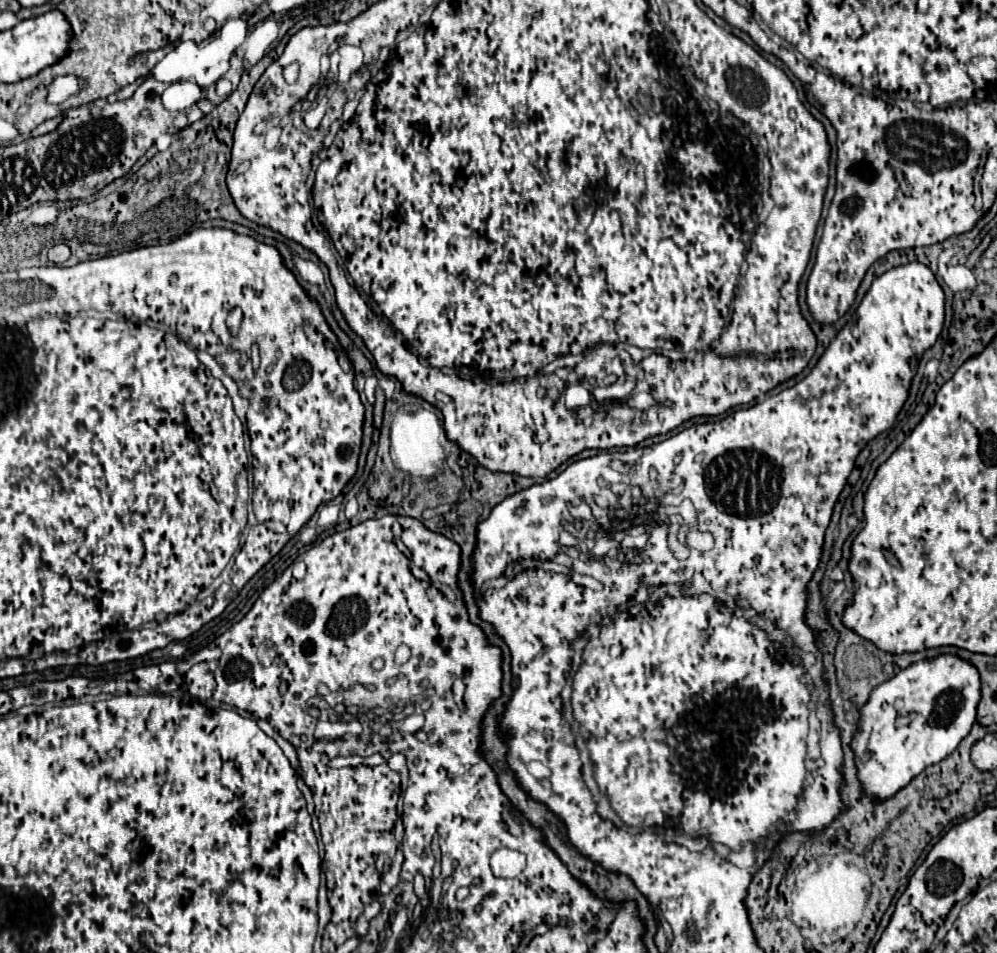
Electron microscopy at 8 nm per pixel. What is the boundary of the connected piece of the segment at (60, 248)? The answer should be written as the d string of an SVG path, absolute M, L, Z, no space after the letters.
M54 244L48 252L48 260L54 264L64 264L70 258L70 248L66 244Z

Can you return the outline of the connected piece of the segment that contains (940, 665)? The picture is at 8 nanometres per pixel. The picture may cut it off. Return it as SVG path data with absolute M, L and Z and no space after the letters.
M958 654L914 662L874 688L862 708L860 732L852 742L866 794L890 798L926 766L952 754L976 720L978 702L980 672Z

